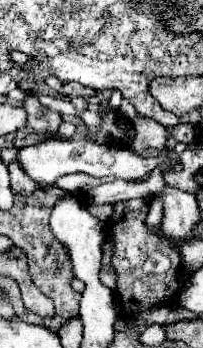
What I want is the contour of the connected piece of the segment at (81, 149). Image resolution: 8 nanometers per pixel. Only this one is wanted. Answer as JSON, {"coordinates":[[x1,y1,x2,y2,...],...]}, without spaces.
{"coordinates":[[45,140,33,146,25,146,21,150,17,150,17,162,21,162,21,168,25,170,25,174,29,178,33,178,39,184,55,184,55,180,59,180,65,174,73,174,73,172,85,172,89,176,95,178,121,178,121,180,135,180,147,172,151,172,153,168,159,164,168,164,177,172,183,169,181,163,172,163,168,156,151,156,151,158,141,158,137,154,133,154,129,148,123,146,105,146,105,144,93,144,89,140]]}

